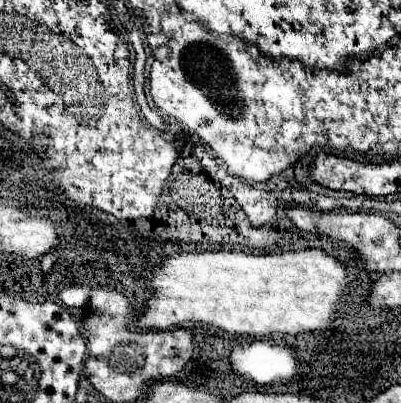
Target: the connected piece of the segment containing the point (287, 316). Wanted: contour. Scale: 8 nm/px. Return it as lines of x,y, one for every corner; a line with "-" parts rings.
306,249
280,255
246,255
242,251
218,253
182,253
166,259
154,269
150,279
152,295
148,307
138,321
140,329
170,329
182,327
184,321
202,321
224,329
226,333
262,337
270,333
298,335
330,329
336,315
336,303
348,289
346,265
322,249

